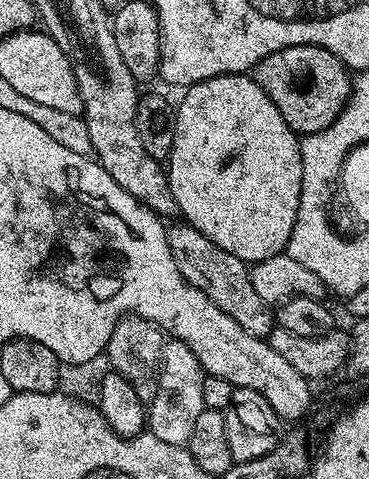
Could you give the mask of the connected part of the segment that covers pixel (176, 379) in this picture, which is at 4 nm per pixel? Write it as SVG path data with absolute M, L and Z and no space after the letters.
M170 339L162 345L162 368L158 378L156 397L148 404L148 431L149 434L160 437L160 441L168 441L168 445L180 445L186 447L192 437L192 429L200 417L200 413L206 410L204 405L204 381L206 375L203 372L200 361L196 361L196 353L184 345L184 341Z

